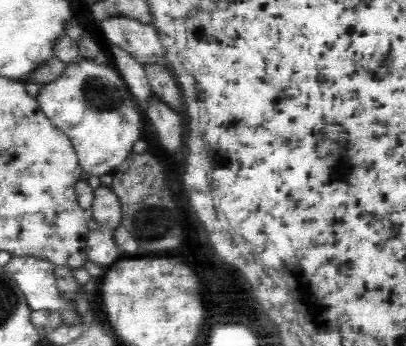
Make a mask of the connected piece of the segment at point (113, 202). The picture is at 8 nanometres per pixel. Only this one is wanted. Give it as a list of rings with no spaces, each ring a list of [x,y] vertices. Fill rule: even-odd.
[[[101,185],[94,190],[88,216],[94,218],[99,226],[111,230],[115,230],[120,225],[121,203],[109,186]]]

